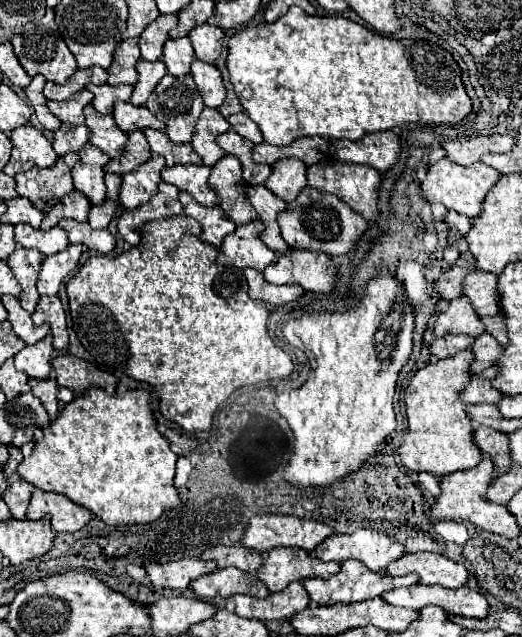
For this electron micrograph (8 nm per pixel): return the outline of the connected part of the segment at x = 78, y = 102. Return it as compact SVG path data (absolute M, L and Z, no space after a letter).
M83 89L79 93L75 93L71 99L67 101L47 101L49 111L61 121L61 123L69 123L69 125L83 125L85 117L83 117L83 107L89 105L93 99L91 91Z

